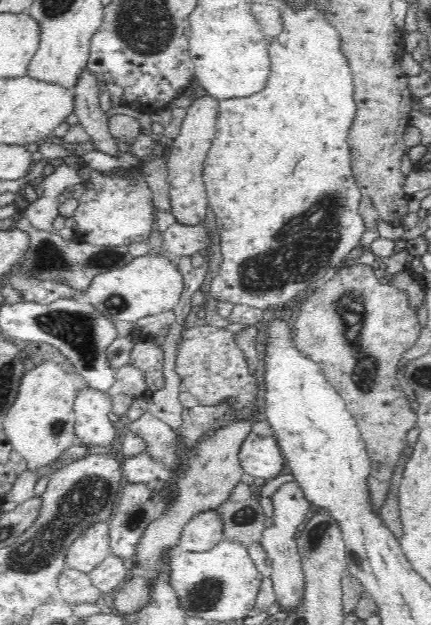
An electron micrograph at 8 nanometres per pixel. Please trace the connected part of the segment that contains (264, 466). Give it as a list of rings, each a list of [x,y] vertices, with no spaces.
[[[248,433],[242,439],[237,457],[243,472],[254,477],[269,480],[278,476],[284,468],[283,456],[274,435]]]

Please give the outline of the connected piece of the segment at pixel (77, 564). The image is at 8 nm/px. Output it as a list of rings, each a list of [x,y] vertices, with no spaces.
[[[92,524],[67,546],[64,566],[89,573],[110,552],[108,524]]]

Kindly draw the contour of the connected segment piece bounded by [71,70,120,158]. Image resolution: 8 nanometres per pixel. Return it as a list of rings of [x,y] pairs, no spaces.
[[[84,70],[75,87],[71,89],[73,113],[78,116],[79,123],[91,136],[91,142],[96,146],[95,150],[116,158],[120,156],[117,139],[110,134],[108,115],[99,107],[102,88],[101,82],[91,72]]]

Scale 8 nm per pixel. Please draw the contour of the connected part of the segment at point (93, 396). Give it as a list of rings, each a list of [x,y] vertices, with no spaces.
[[[86,388],[74,399],[73,436],[76,444],[88,447],[110,447],[118,434],[108,414],[111,397],[105,392]]]

